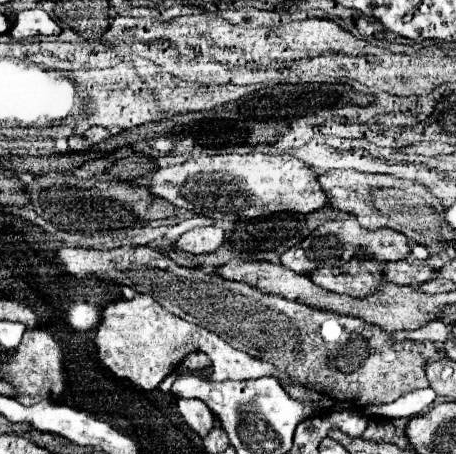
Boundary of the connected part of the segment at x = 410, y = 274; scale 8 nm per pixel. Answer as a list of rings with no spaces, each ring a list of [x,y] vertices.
[[[386,262],[384,276],[392,284],[400,286],[416,286],[428,282],[436,276],[436,272],[428,264],[408,264],[408,262]]]

